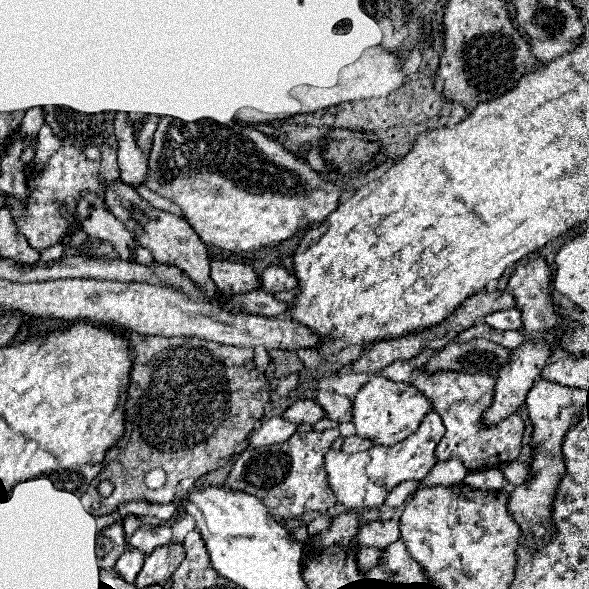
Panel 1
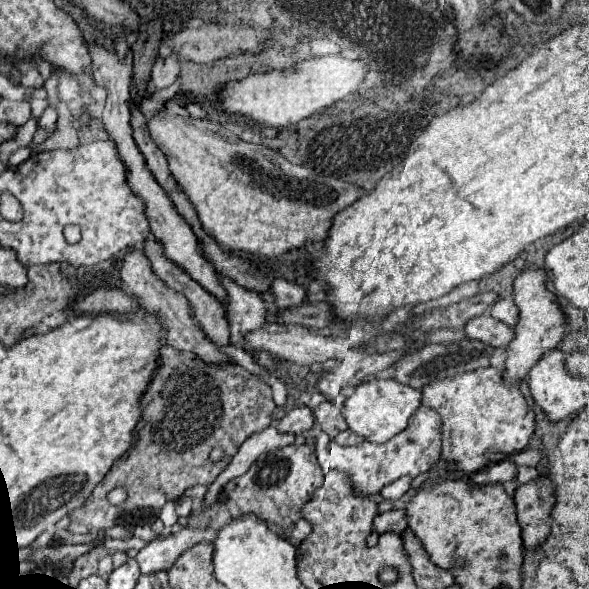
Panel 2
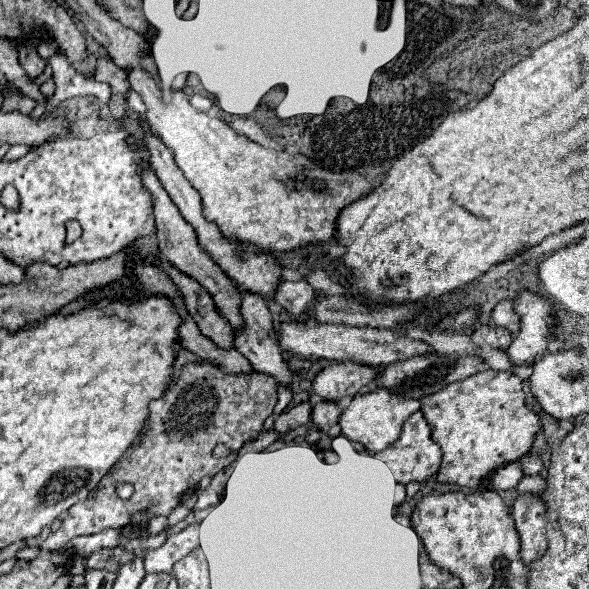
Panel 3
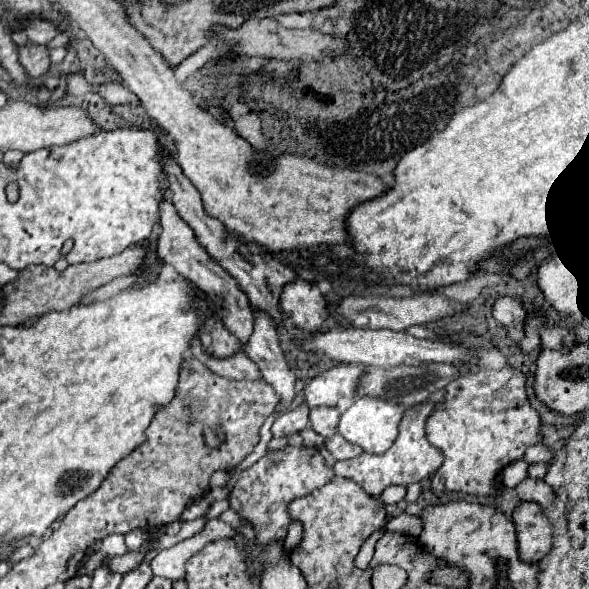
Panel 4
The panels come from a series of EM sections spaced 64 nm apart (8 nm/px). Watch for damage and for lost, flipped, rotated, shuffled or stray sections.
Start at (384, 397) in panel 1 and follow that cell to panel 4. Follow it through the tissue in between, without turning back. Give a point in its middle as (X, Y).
(373, 423)

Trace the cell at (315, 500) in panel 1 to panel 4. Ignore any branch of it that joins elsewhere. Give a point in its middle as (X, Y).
(262, 495)

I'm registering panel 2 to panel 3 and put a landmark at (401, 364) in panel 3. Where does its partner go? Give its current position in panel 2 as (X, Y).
(402, 358)

